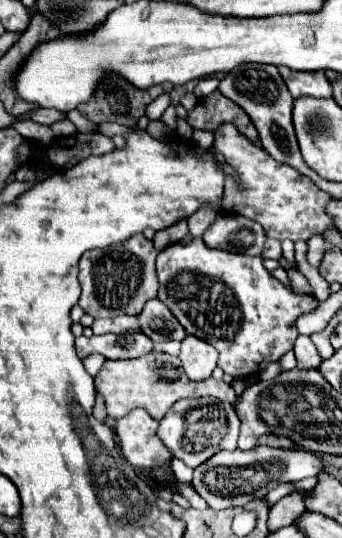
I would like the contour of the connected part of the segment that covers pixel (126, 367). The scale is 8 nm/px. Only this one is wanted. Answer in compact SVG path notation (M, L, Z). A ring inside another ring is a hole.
M148 353L138 359L126 359L126 361L106 361L102 371L96 377L96 391L106 401L108 419L116 421L124 417L128 411L142 407L146 409L156 421L160 421L166 411L184 397L218 397L220 401L236 403L236 393L232 397L232 385L226 385L224 381L216 381L212 377L204 381L190 381L180 365L178 357L172 357L168 353Z

